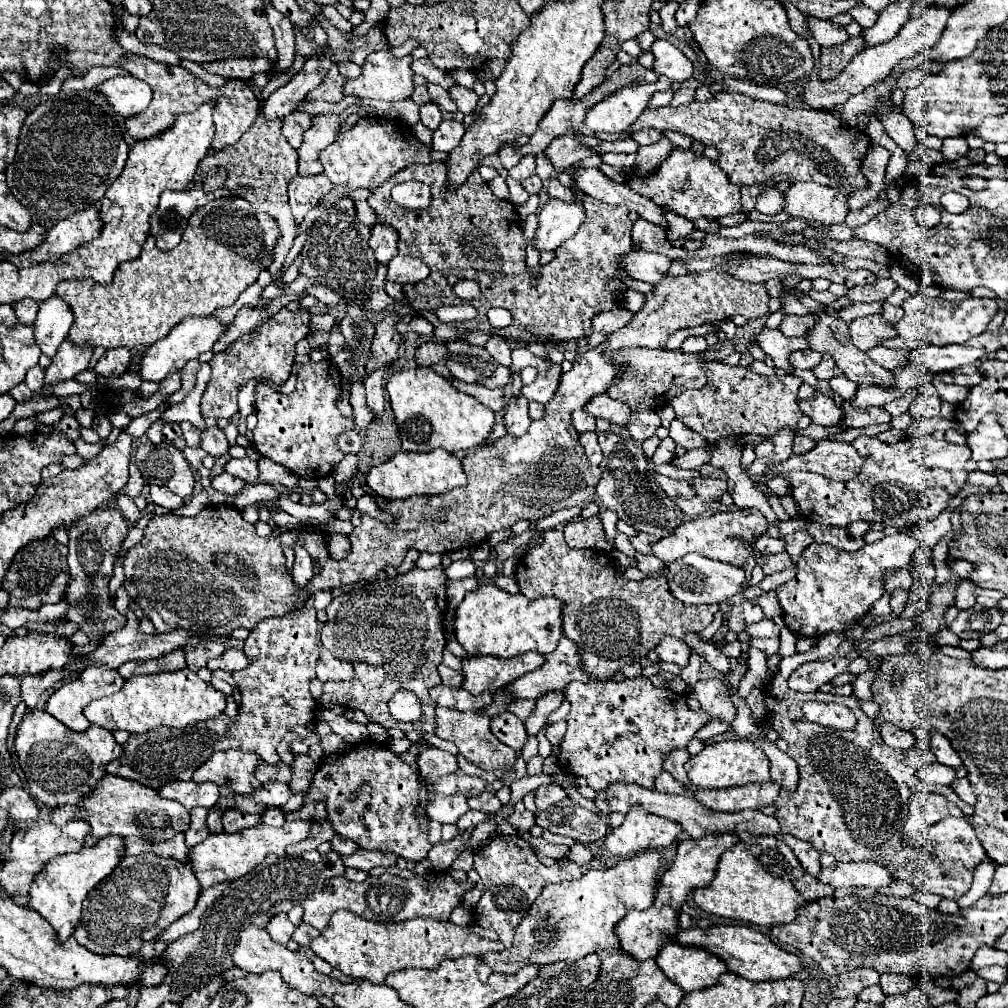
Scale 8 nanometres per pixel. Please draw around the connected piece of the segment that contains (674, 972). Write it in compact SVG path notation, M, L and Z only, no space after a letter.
M666 943L656 955L656 965L684 993L712 987L728 971L712 953L680 943Z

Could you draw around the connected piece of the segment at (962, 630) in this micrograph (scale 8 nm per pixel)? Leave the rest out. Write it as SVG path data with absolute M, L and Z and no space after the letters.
M976 607L960 611L956 621L950 625L950 631L954 631L960 639L982 639L984 633L994 631L1000 623L1002 611L998 607Z

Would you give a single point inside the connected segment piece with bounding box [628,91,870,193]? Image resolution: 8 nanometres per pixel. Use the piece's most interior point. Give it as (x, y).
(758, 140)

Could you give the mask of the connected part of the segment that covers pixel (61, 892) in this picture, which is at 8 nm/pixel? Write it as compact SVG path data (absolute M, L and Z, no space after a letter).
M106 835L94 847L84 847L76 853L66 853L56 859L50 859L40 871L40 875L34 877L28 905L54 927L60 941L72 935L72 929L80 921L82 901L86 899L88 891L118 867L118 863L124 857L124 851L126 845L122 835Z

